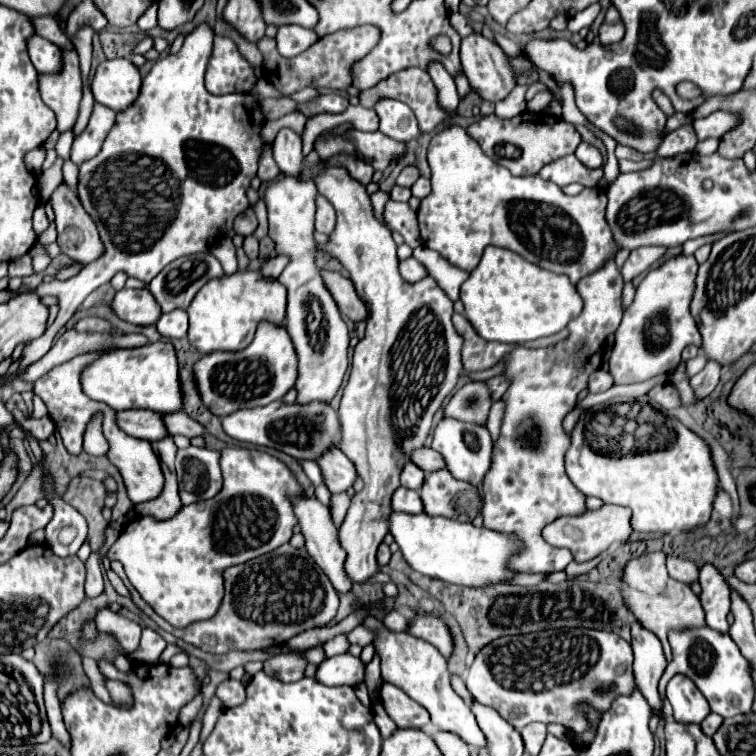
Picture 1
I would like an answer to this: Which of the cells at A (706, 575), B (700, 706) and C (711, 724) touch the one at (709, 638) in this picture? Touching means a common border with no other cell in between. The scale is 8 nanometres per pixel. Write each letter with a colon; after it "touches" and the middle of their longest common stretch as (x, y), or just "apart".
A: touches (715, 629)
B: touches (695, 685)
C: touches (717, 714)

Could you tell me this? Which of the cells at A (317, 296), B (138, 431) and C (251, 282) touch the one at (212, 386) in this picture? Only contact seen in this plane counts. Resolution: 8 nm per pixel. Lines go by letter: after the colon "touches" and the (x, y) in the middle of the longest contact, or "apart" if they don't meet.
A: touches (295, 352)
B: apart
C: touches (249, 342)

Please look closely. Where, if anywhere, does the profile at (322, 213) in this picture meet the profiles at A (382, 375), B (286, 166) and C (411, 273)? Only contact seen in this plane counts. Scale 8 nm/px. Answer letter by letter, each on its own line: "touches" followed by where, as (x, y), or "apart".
A: touches (334, 210)
B: apart
C: apart

